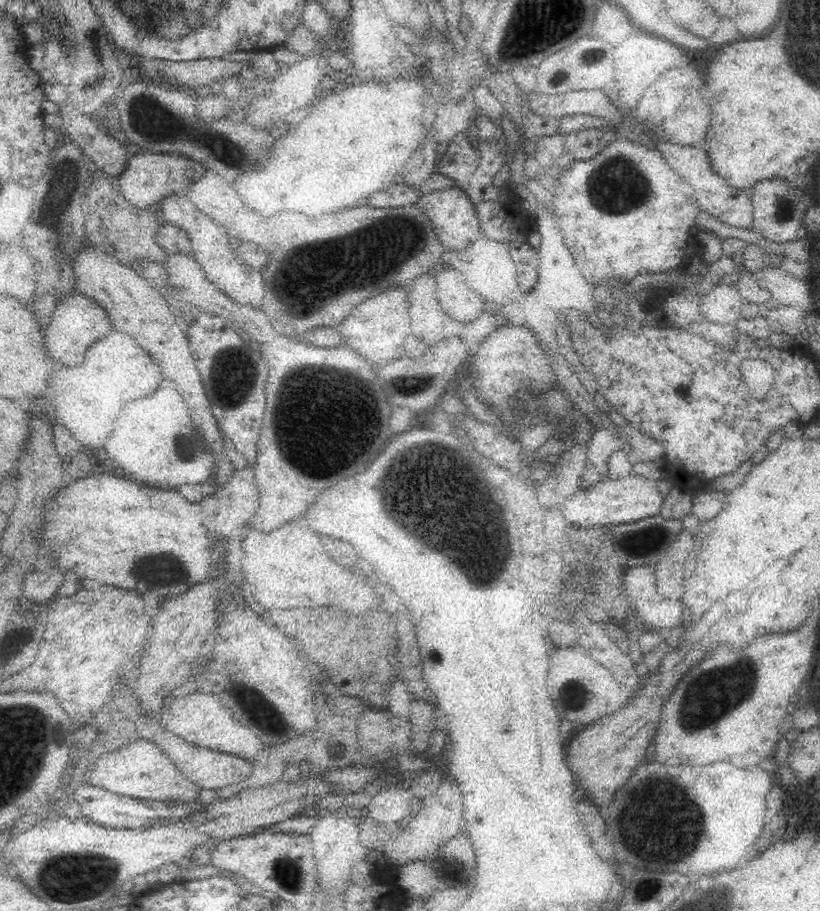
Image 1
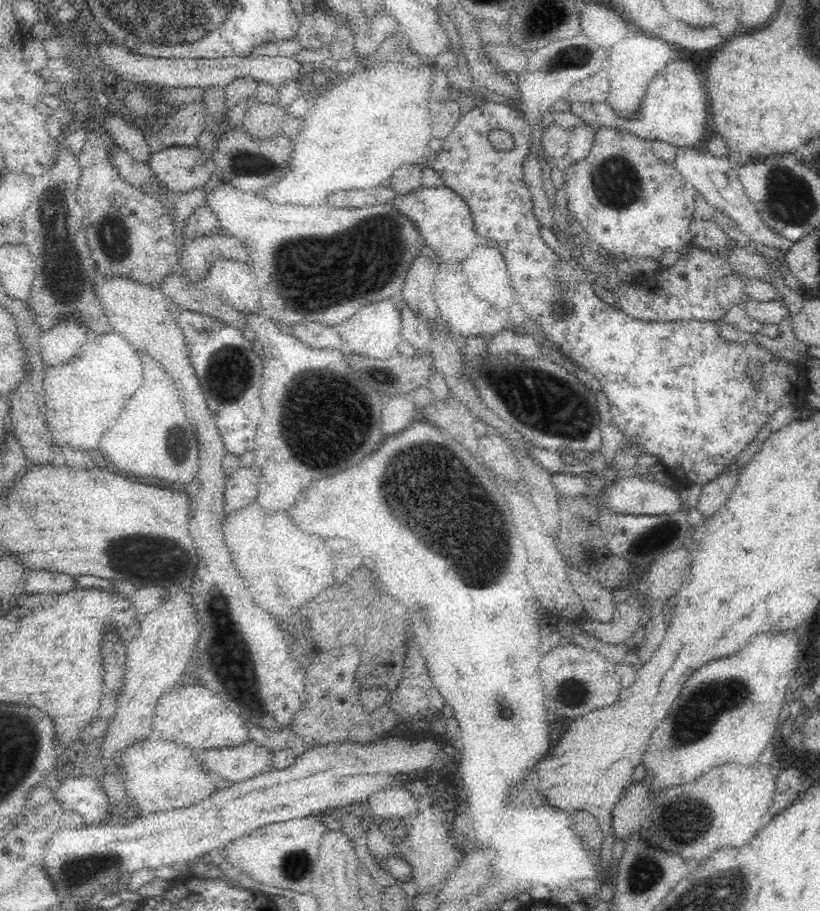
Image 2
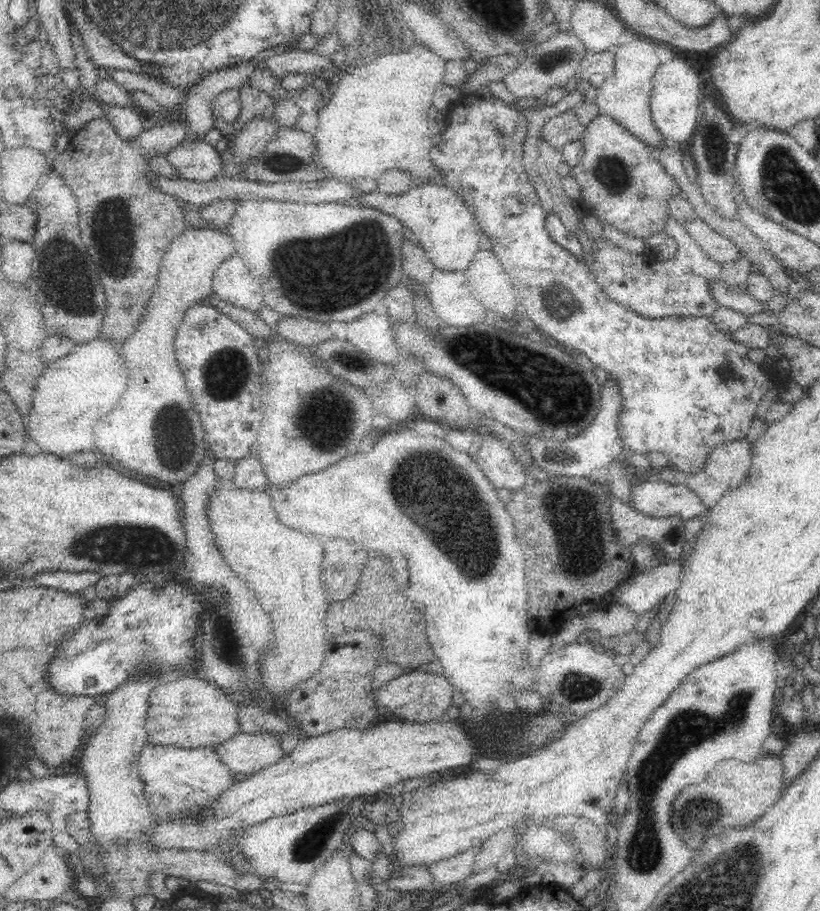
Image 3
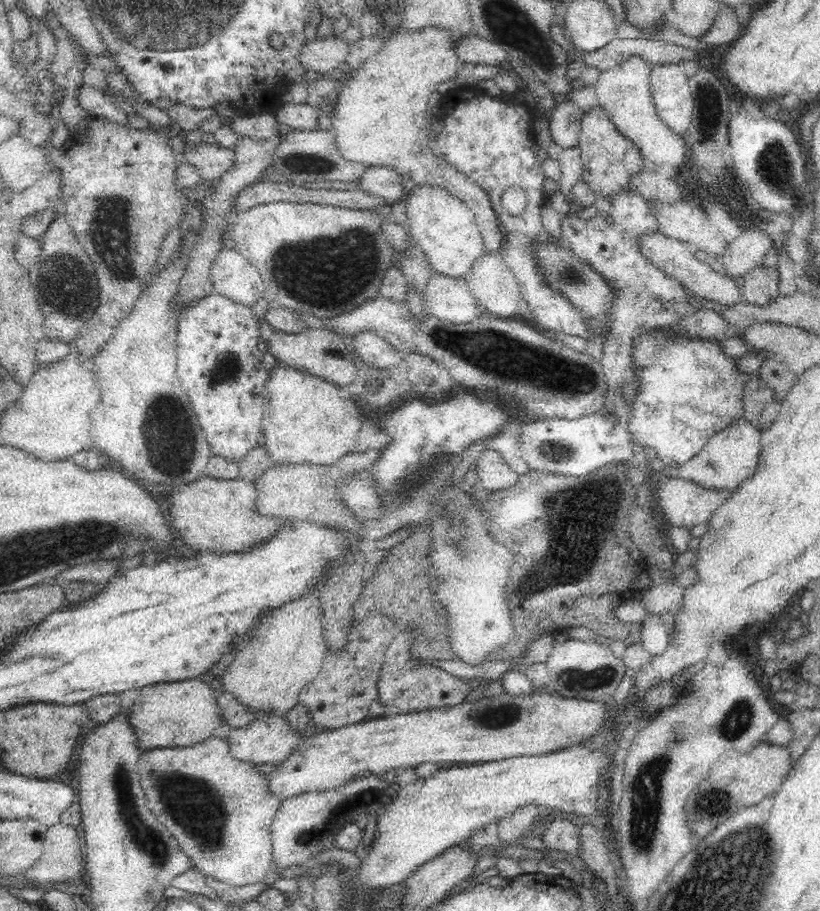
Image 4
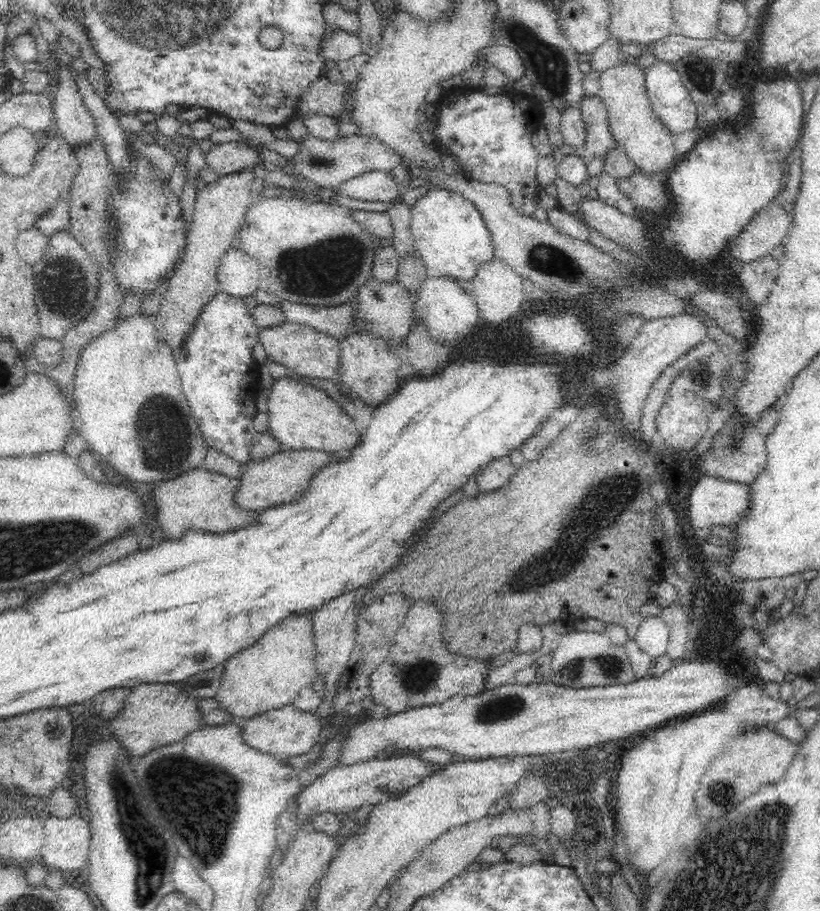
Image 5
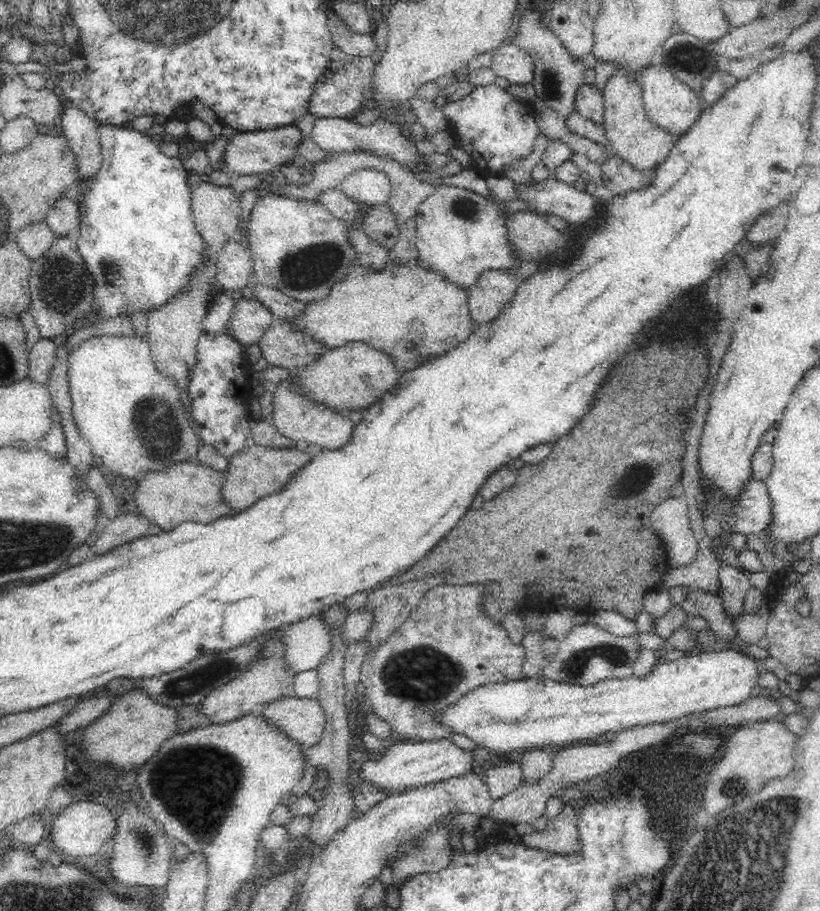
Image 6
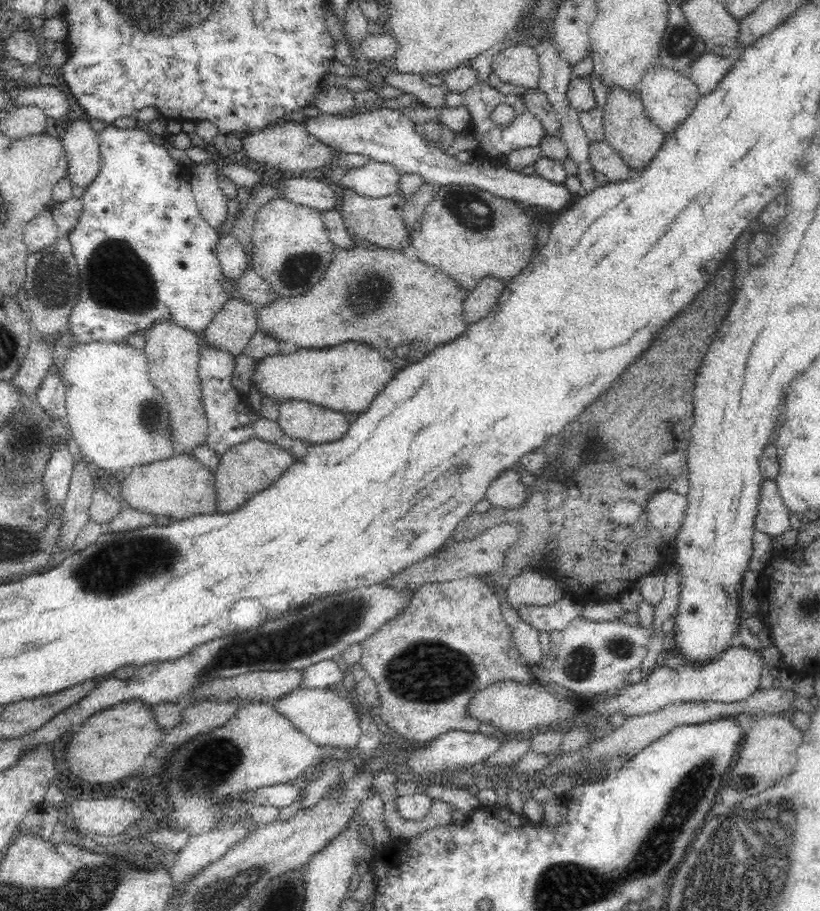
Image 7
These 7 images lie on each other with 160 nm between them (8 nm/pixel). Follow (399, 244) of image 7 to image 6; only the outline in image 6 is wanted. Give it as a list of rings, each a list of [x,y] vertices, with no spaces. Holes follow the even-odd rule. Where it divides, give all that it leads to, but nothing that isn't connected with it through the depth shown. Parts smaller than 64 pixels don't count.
[[[386,204],[372,205],[372,210],[363,215],[358,227],[362,228],[372,240],[390,250],[399,237],[394,213]]]

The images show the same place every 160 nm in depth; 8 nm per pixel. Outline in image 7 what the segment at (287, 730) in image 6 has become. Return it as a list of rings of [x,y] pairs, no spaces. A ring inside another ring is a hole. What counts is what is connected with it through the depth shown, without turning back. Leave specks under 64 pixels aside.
[[[294,689],[272,701],[272,707],[288,719],[294,729],[323,748],[355,748],[361,734],[359,715],[361,709],[351,696],[328,689]]]

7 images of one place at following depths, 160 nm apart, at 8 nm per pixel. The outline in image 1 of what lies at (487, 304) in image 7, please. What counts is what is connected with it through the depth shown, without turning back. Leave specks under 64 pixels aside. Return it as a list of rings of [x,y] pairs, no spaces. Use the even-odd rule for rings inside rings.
[[[483,234],[482,238],[478,238],[468,248],[448,250],[445,258],[449,267],[456,268],[461,274],[464,274],[463,277],[470,284],[470,288],[476,290],[486,300],[496,302],[496,304],[508,304],[508,302],[514,302],[518,298],[520,290],[518,290],[516,266],[514,266],[514,260],[510,258],[510,252],[506,250],[506,246],[502,242],[490,240]]]

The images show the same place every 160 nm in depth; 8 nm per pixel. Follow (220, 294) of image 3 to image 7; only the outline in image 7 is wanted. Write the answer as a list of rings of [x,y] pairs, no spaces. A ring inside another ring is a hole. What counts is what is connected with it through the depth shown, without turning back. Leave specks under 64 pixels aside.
[[[230,233],[220,235],[217,242],[217,257],[221,272],[230,280],[240,280],[247,268],[247,258],[244,247]]]

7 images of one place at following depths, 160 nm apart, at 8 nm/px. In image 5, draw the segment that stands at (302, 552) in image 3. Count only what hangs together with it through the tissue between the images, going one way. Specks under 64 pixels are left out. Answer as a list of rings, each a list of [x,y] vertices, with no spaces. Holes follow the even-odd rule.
[[[205,469],[190,470],[176,480],[156,483],[153,504],[157,507],[158,524],[164,534],[172,540],[182,538],[190,530],[202,530],[210,534],[222,534],[240,524],[240,528],[252,524],[258,514],[254,511],[243,511],[235,504],[235,494],[242,481],[239,478],[228,478]],[[308,610],[286,623],[272,626],[253,645],[224,662],[222,682],[214,699],[235,721],[241,722],[291,704],[298,693],[318,675],[315,665],[317,650],[312,625],[313,614],[314,611]]]

